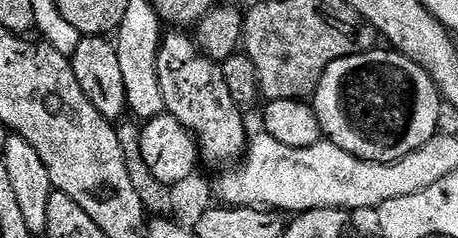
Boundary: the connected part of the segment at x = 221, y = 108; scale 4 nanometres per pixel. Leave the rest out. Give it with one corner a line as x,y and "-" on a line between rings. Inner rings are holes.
167,30
162,33
162,44
157,50
157,80
164,98
166,111
193,133
201,153
202,163
222,169
240,159
246,153
249,131
243,121
244,109
233,102
229,85
225,83
222,63
216,62
199,51
198,43
186,36
183,30

